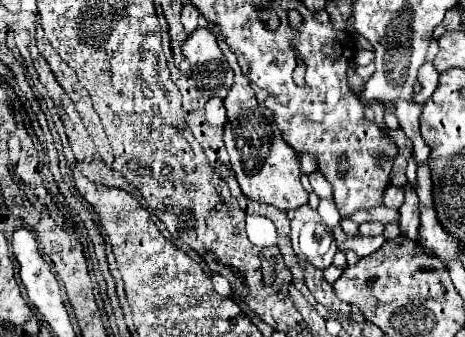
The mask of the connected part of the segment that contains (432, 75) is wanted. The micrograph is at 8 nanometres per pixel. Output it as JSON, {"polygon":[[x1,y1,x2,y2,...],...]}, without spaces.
{"polygon":[[425,62,418,73,418,80,422,85,419,93,415,94,414,101,418,104,424,104,434,93,438,85,439,73,433,67,431,62]]}

